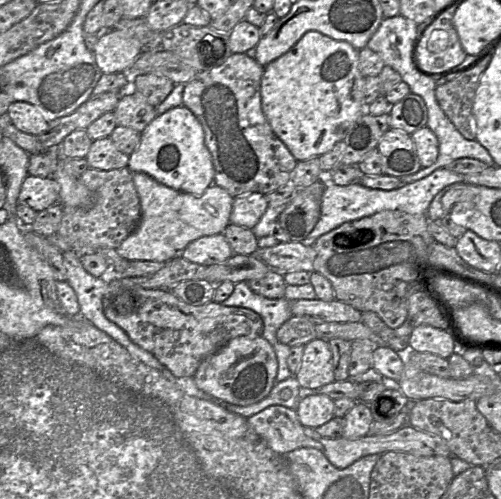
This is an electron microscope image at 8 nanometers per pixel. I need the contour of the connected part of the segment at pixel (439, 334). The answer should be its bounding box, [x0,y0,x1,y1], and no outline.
[409,325,459,359]

